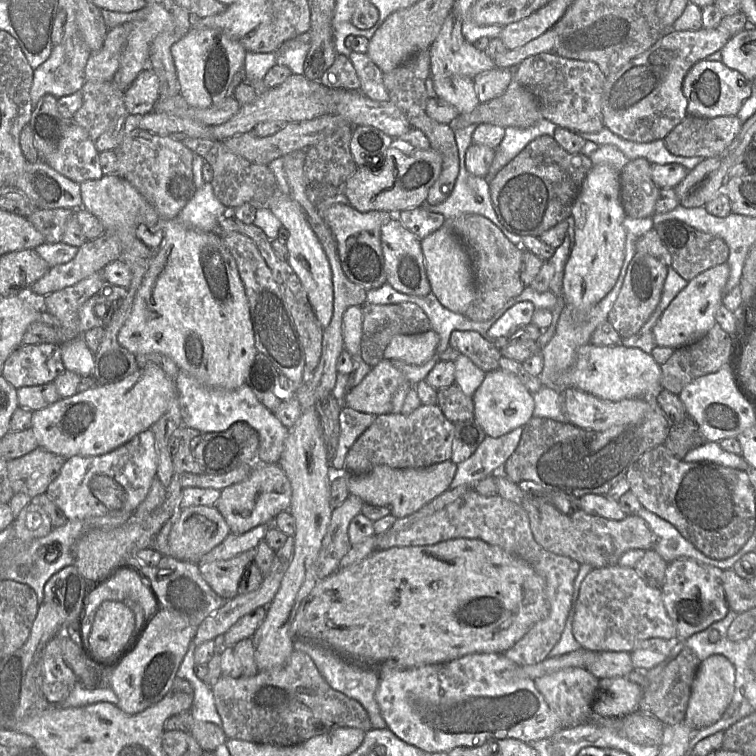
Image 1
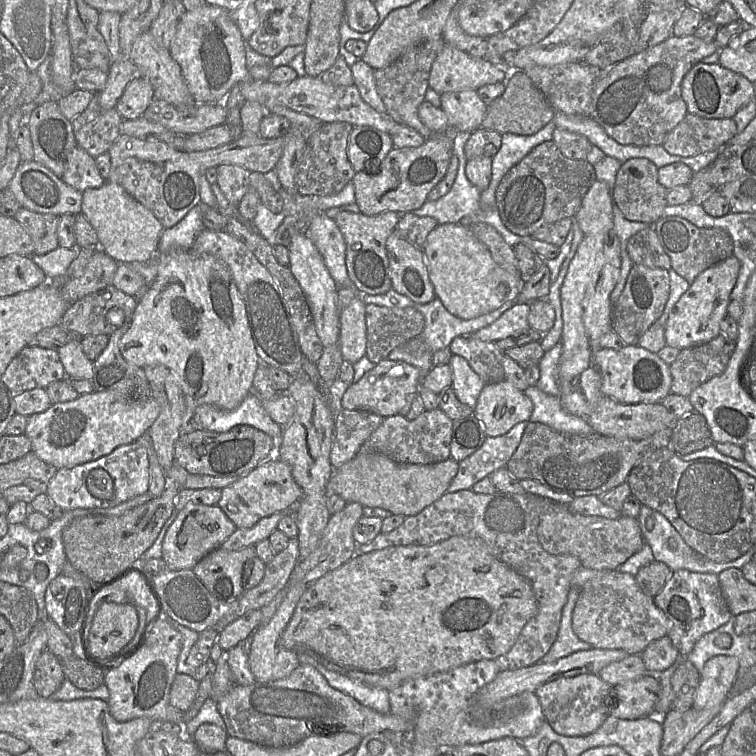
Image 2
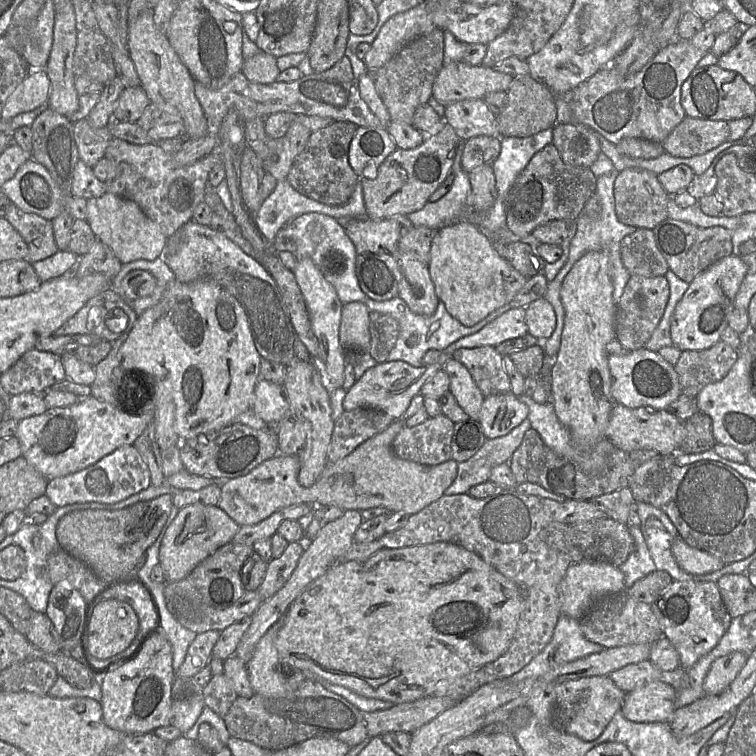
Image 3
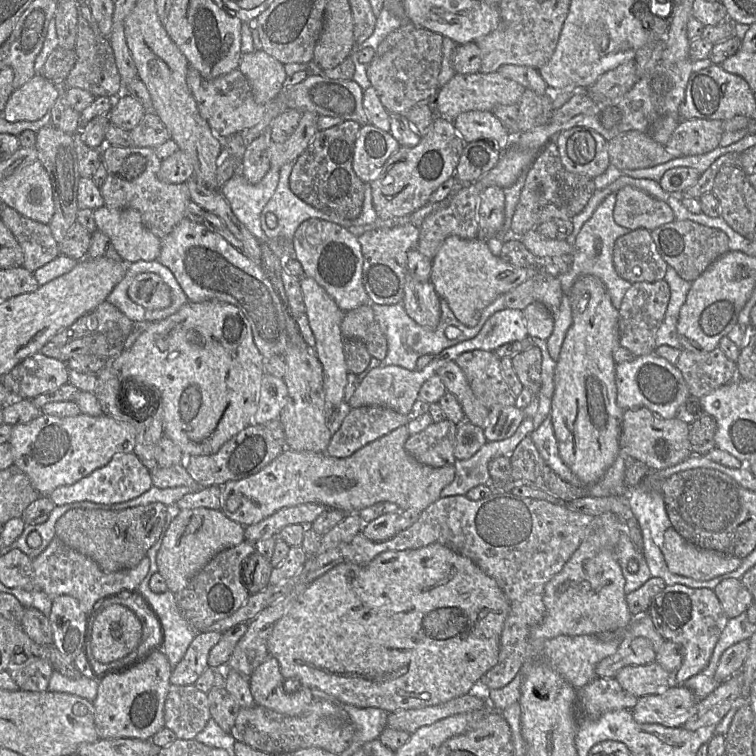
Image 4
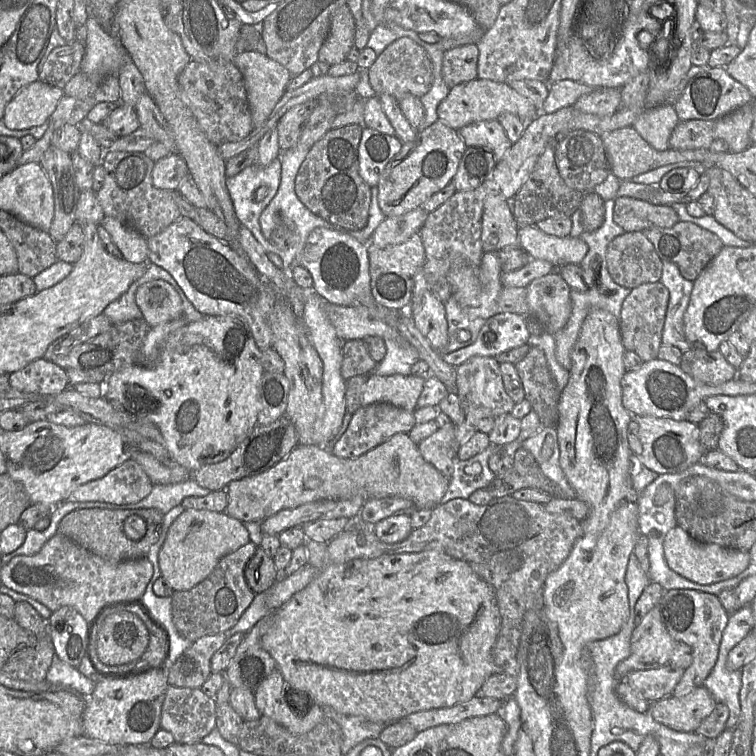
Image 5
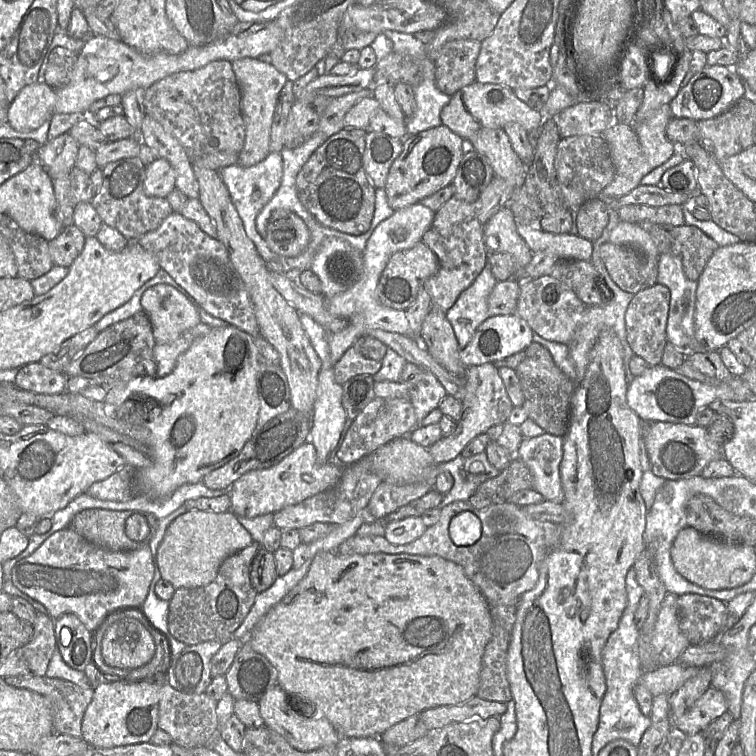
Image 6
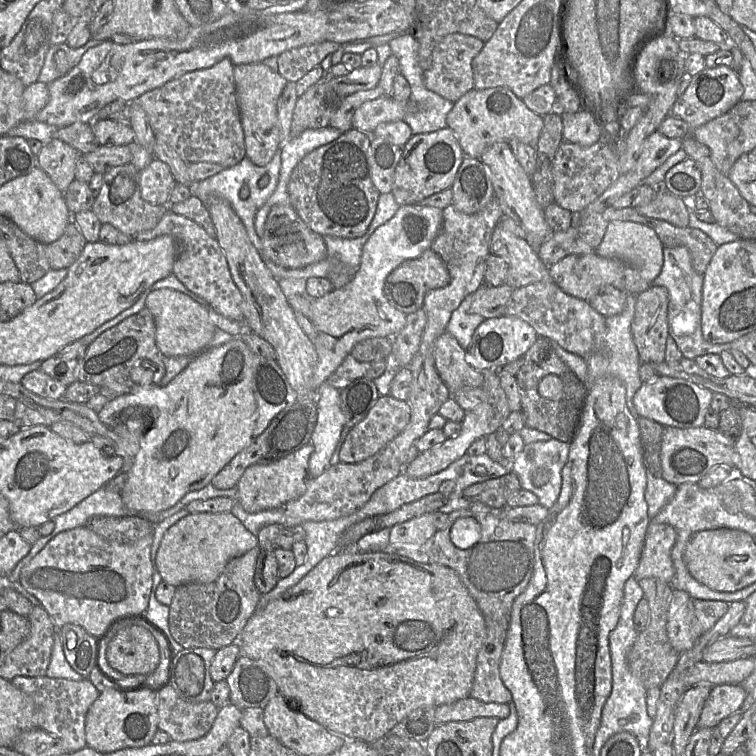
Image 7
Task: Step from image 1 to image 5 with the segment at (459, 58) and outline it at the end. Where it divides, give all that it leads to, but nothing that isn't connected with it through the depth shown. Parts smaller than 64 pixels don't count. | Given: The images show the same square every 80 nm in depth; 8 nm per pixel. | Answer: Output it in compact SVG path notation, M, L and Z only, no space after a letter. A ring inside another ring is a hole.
M478 77L450 88L448 95L437 106L438 120L457 131L474 122L497 120L505 112L512 113L525 122L540 113L528 98L518 94L508 84Z

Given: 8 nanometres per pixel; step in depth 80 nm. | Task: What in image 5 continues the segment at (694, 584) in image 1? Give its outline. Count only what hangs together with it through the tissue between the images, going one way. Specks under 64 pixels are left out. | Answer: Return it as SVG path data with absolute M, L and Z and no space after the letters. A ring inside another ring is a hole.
M671 589L664 591L657 605L661 619L671 637L692 648L692 663L688 666L675 686L672 695L682 697L703 685L717 658L722 632L728 622L726 612L718 597L711 593L692 589Z

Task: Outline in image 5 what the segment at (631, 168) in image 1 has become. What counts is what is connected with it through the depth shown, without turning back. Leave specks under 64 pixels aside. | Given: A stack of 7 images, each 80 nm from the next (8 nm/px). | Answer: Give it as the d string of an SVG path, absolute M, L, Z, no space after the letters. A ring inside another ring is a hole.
M628 196L615 198L613 220L626 232L654 227L670 228L680 221L671 205L654 205Z

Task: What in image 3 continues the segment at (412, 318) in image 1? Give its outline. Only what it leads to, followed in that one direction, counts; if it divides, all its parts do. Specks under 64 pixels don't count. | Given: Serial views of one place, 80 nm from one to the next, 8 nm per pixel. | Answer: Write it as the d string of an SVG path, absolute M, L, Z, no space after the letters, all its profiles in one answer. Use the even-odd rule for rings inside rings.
M371 311L369 312L369 333L369 354L377 363L386 362L399 335L397 320L390 315Z

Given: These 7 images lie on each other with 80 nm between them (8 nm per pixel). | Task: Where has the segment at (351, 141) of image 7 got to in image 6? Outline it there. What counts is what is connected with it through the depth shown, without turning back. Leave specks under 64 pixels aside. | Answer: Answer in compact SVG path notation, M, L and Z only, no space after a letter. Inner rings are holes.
M343 128L331 135L311 154L296 177L297 196L305 209L321 225L350 235L365 233L375 210L376 188L363 166L367 131Z

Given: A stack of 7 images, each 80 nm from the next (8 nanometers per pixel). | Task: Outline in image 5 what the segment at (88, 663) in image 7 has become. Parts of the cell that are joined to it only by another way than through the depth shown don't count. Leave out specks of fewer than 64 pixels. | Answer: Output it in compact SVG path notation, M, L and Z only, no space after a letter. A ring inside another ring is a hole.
M63 606L54 611L48 623L56 655L63 662L77 668L87 655L90 623L71 606Z

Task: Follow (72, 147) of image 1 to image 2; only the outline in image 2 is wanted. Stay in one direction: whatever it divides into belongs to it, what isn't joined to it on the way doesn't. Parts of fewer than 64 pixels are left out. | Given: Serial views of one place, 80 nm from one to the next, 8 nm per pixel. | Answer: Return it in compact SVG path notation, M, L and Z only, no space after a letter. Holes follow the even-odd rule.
M78 145L68 157L61 179L80 192L89 188L99 188L106 181L97 168L95 158Z

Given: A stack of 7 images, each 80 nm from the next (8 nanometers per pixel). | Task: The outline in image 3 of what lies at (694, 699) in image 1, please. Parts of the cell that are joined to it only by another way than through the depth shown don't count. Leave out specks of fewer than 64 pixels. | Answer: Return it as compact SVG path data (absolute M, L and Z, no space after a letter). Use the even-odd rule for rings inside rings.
M734 651L717 658L711 665L704 683L704 695L718 695L726 690L743 668L747 655Z

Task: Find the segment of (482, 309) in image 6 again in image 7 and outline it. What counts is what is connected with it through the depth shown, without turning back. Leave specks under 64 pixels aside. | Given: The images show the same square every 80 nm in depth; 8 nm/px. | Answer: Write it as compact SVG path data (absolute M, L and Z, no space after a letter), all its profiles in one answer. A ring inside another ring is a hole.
M473 293L466 296L453 311L446 328L446 332L451 334L463 349L467 349L474 331L485 320L481 315L468 314L472 302Z

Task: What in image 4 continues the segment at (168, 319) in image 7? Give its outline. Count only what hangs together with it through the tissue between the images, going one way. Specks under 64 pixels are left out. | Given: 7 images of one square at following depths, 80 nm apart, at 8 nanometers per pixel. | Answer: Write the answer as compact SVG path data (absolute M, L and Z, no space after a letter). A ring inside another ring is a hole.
M151 272L140 273L134 278L128 296L148 310L167 308L172 303L171 288L161 276Z

